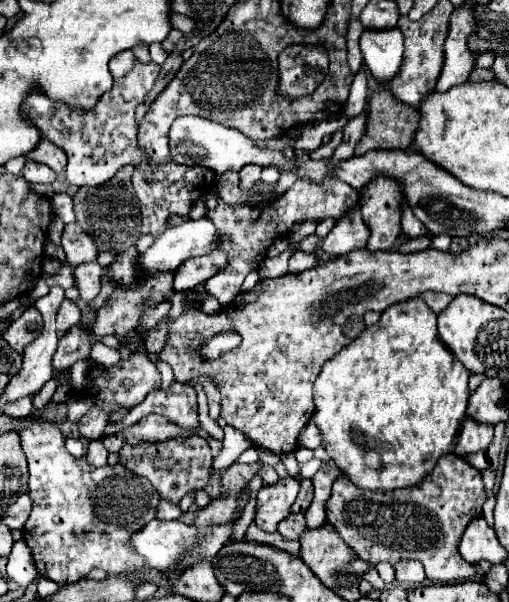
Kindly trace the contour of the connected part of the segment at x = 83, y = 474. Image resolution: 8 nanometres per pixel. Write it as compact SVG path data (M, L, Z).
M34 423L20 431L20 439L28 459L28 485L32 499L32 513L24 525L24 541L32 551L38 573L56 581L58 585L66 585L86 577L94 567L104 569L108 575L140 571L144 567L144 561L128 547L128 537L156 517L160 497L150 481L142 479L122 465L92 467L88 463L80 463L64 447L64 437L56 423Z

